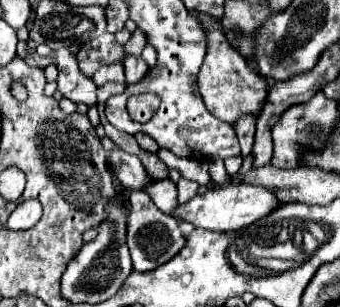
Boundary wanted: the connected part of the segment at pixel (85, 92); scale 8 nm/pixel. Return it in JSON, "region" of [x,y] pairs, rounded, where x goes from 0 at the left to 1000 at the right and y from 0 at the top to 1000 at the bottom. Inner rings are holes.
{"region":[[[179,153],[162,166],[162,212],[174,225],[168,296],[191,322],[209,322],[215,336],[250,336],[256,349],[285,342],[285,309],[279,309],[285,277],[274,270],[274,257],[250,251],[232,231],[226,186],[203,153]]]}

